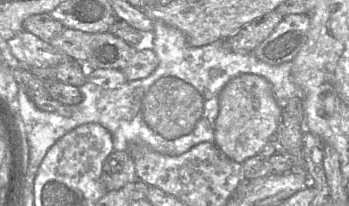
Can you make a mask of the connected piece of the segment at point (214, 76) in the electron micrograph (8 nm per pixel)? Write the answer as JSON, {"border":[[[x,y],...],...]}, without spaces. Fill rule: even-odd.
{"border":[[[151,19],[154,30],[151,36],[151,48],[158,58],[158,66],[146,78],[127,81],[116,89],[103,89],[89,81],[78,87],[82,94],[82,101],[73,106],[70,117],[64,117],[56,112],[42,111],[29,99],[24,86],[19,86],[18,102],[22,120],[25,125],[29,142],[29,164],[34,171],[38,171],[48,150],[65,134],[76,127],[87,123],[98,123],[107,129],[113,137],[113,146],[116,151],[128,151],[132,157],[132,147],[147,147],[155,152],[179,156],[194,146],[215,141],[215,123],[219,114],[219,95],[222,89],[235,77],[244,74],[253,74],[265,78],[273,89],[273,93],[280,104],[298,95],[298,87],[291,80],[291,63],[272,66],[258,60],[253,53],[234,52],[225,48],[225,42],[215,42],[202,47],[191,46],[185,34],[177,28],[165,24],[161,20]]]}

